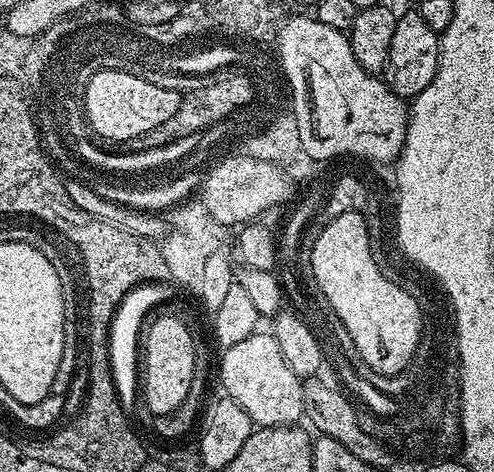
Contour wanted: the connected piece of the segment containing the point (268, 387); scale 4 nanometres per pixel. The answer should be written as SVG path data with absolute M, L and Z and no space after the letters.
M269 331L253 332L244 342L225 349L222 355L222 384L225 395L234 399L248 414L248 418L258 428L275 428L299 423L304 416L302 400L303 381L284 362L280 346Z

